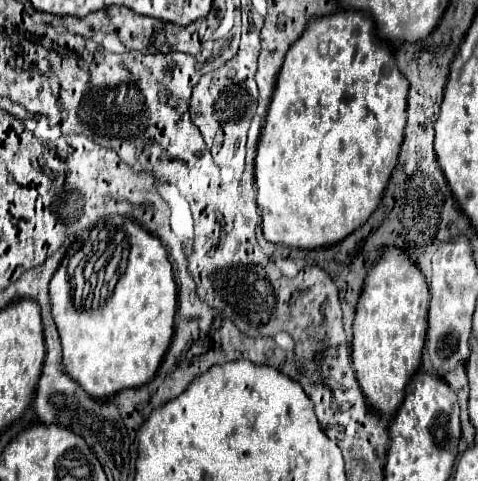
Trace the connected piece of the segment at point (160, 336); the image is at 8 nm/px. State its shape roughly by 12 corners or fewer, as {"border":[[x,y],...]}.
{"border":[[121,215],[49,295],[91,397],[147,385],[173,337],[167,249]]}

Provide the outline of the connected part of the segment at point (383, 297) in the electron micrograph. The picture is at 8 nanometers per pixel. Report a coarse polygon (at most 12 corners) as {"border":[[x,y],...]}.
{"border":[[383,247],[353,321],[369,405],[395,415],[421,367],[429,287]]}

